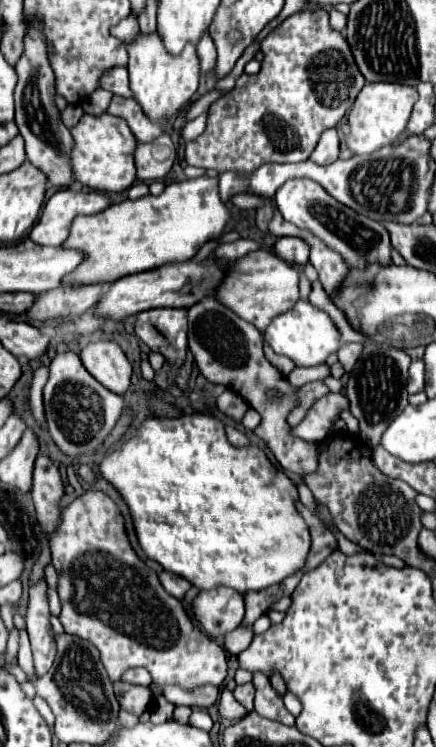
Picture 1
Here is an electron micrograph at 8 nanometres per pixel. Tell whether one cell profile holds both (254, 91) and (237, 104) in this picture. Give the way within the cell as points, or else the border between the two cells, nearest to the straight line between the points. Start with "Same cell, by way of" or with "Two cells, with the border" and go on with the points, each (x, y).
Same cell, by way of (243, 105)

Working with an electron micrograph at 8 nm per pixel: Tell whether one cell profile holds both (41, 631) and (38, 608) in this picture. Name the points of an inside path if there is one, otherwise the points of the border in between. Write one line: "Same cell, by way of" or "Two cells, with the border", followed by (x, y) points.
Same cell, by way of (36, 621)

